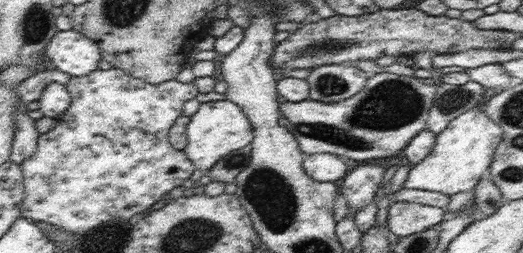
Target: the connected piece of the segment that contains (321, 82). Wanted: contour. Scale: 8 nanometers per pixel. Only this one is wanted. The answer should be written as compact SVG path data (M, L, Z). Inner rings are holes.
M351 63L312 68L306 79L309 83L309 98L322 103L338 103L358 93L370 76Z

